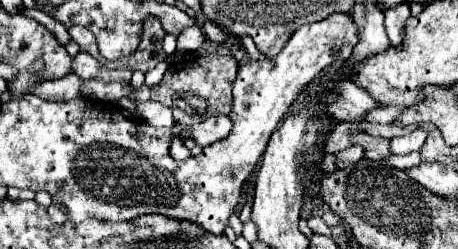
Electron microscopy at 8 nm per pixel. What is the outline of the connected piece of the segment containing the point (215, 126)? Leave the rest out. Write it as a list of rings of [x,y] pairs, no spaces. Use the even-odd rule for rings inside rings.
[[[213,116],[213,118],[205,118],[193,126],[173,126],[173,136],[179,136],[181,140],[193,138],[199,146],[211,146],[223,138],[229,136],[231,132],[231,120],[227,116]],[[185,130],[189,132],[189,136],[185,136]]]

